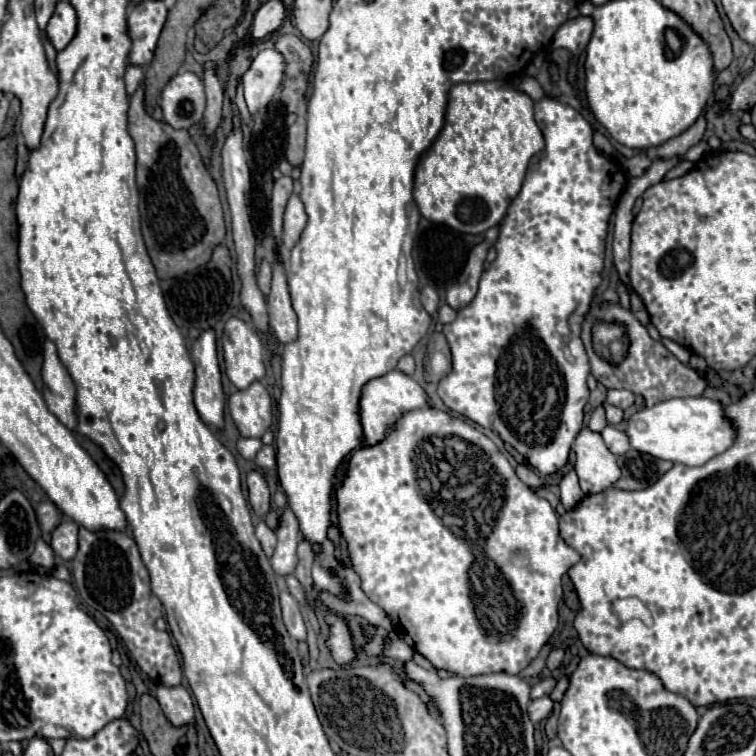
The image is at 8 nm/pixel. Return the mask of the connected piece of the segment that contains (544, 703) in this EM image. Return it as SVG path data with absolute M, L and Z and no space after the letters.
M543 695L541 699L535 699L529 703L529 717L533 723L539 723L549 717L551 709L553 709L553 699L549 695Z

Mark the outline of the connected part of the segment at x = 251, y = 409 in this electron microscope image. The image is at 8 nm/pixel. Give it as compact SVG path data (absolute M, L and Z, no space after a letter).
M255 381L247 389L237 391L227 401L229 413L243 437L261 439L263 433L271 427L271 397L267 389Z

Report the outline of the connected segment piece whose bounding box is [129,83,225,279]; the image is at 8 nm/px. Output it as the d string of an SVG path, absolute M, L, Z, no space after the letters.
M143 83L129 103L129 135L133 137L137 151L141 229L147 253L157 269L157 277L171 279L205 265L211 259L213 247L225 239L223 207L217 187L189 133L185 129L173 129L147 115Z

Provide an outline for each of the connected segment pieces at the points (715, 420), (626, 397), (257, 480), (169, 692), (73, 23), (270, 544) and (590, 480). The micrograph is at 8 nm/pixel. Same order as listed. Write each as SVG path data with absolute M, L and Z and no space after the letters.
M705 397L669 399L653 407L643 407L629 417L625 433L635 451L683 465L705 465L709 459L729 449L735 439L735 431L725 419L721 403Z
M611 389L607 393L607 403L617 405L621 409L627 409L627 407L631 407L635 403L635 393L631 393L627 389Z
M251 471L247 475L247 487L249 487L249 503L253 511L259 517L265 517L269 511L269 501L271 501L271 491L269 491L265 477L257 471Z
M159 685L157 687L157 701L173 727L183 727L183 725L195 723L193 699L185 687L167 689L167 687Z
M57 3L53 19L47 27L47 35L57 51L63 51L73 41L73 37L77 35L77 11L69 3Z
M259 521L259 525L255 527L255 535L257 535L257 539L259 539L259 543L261 543L265 555L271 557L273 551L275 551L275 543L277 543L275 533L265 525L265 521Z
M581 429L573 443L573 451L577 453L575 471L583 493L603 493L621 477L617 457L605 447L599 433Z

